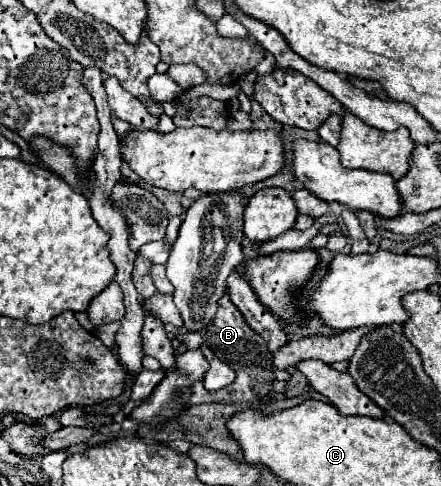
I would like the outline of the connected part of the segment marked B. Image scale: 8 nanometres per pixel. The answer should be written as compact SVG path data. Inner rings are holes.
M227 294L221 296L217 314L205 326L205 330L201 330L201 336L203 336L205 344L215 352L215 356L219 360L227 362L237 372L237 378L231 386L227 386L219 392L209 392L204 388L202 381L196 381L195 390L187 402L187 407L209 404L209 402L223 402L223 404L227 404L227 402L265 402L265 398L273 394L273 384L271 384L271 382L275 382L275 374L271 370L273 354L269 352L267 342L249 328L249 324L245 322L245 318L237 310L237 306L229 300Z

